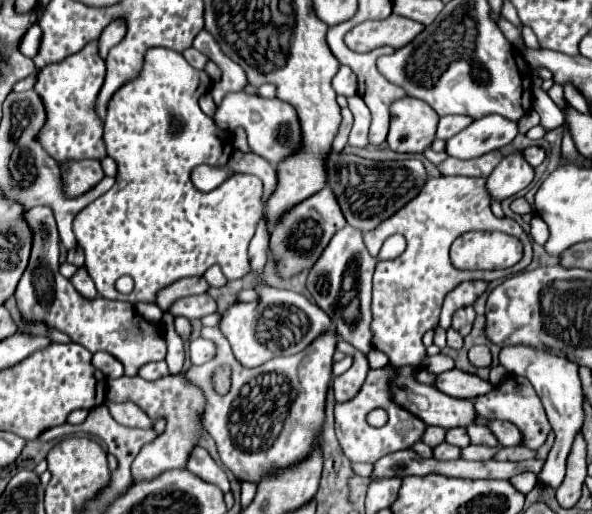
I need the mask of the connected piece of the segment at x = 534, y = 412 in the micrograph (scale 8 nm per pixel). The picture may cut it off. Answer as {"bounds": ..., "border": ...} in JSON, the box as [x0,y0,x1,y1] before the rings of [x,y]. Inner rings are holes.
{"bounds":[475,375,551,451],"border":[[[509,375],[503,385],[497,385],[489,393],[477,397],[475,399],[475,409],[477,409],[479,415],[483,415],[487,419],[505,419],[505,421],[513,423],[523,435],[521,445],[531,449],[531,451],[537,451],[545,443],[545,439],[547,439],[549,431],[551,431],[551,425],[547,421],[547,415],[545,415],[545,409],[541,405],[541,399],[535,393],[533,385],[529,385],[529,381],[525,377]]]}

